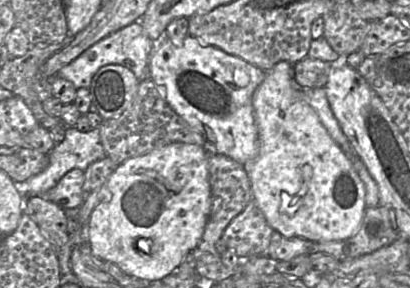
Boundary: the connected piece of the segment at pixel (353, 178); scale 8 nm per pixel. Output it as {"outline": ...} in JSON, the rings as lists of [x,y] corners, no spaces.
{"outline":[[[276,63],[253,94],[252,104],[258,128],[258,153],[244,167],[249,176],[253,200],[267,222],[285,237],[301,237],[313,243],[345,240],[359,229],[366,209],[365,186],[349,157],[332,139],[316,111],[295,80],[294,64]]]}

